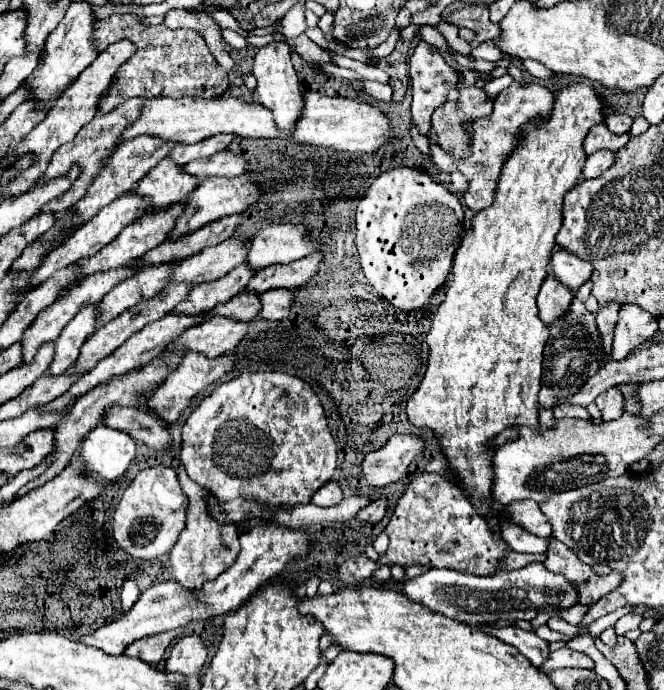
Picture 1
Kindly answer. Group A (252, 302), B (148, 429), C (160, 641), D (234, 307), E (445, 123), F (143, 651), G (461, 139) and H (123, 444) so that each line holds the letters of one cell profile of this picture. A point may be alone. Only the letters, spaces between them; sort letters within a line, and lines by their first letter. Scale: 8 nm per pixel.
A D
B
C F
E G
H

